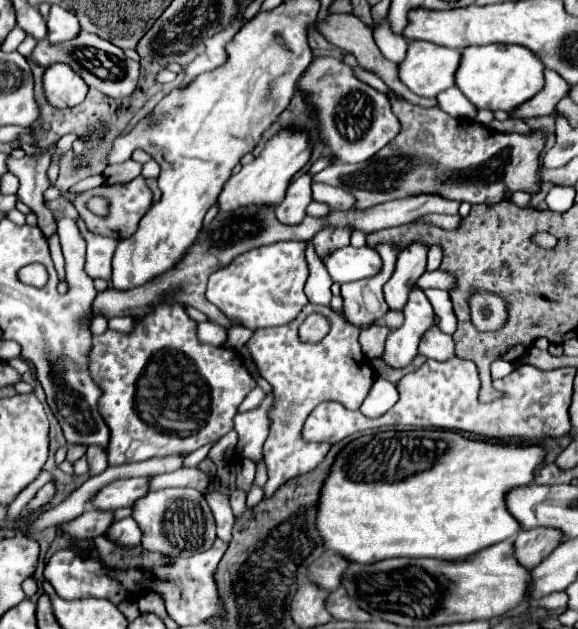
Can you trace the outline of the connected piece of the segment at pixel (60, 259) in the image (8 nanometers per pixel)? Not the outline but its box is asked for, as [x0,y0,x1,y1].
[48,233,66,281]

